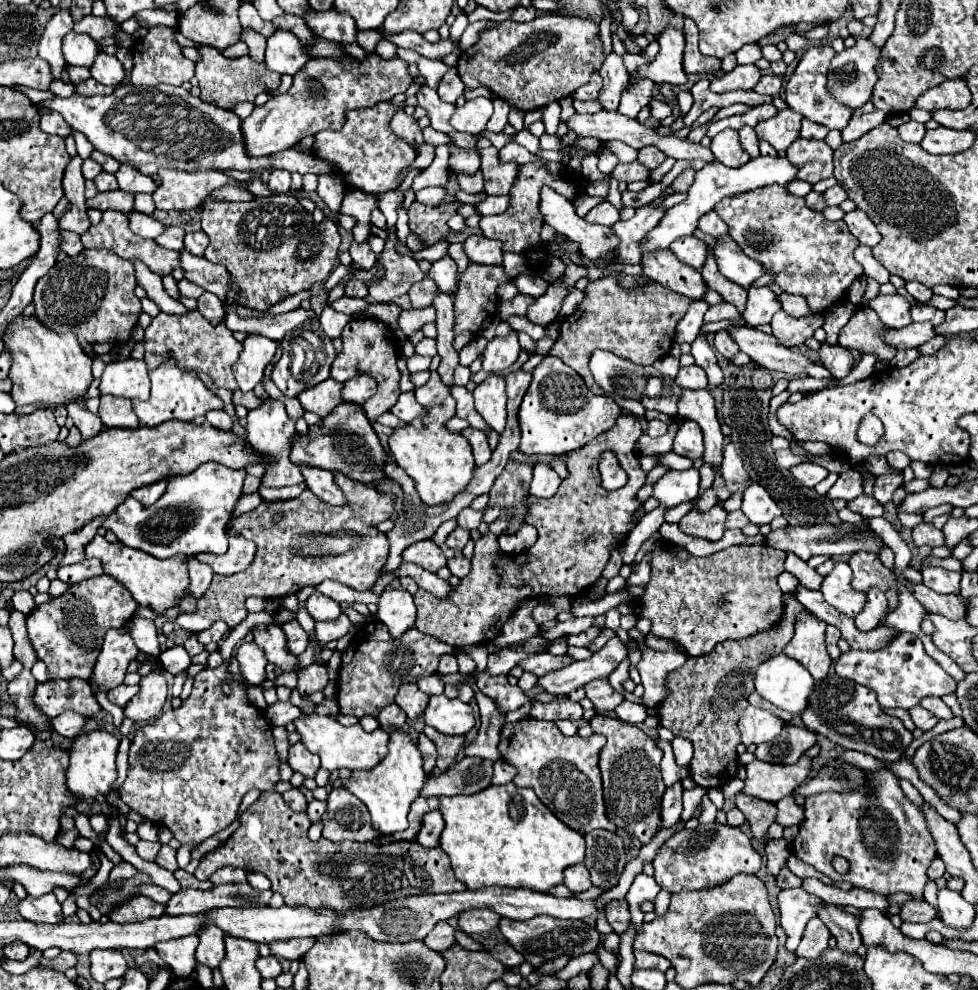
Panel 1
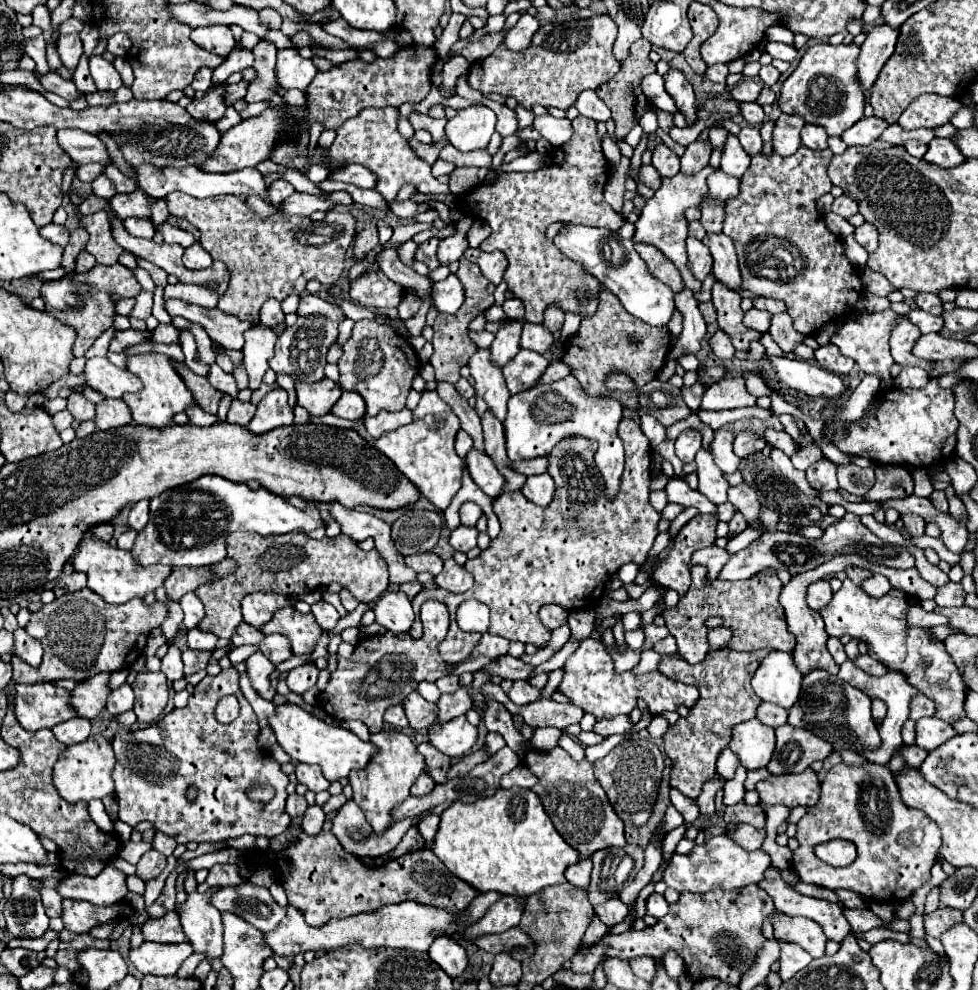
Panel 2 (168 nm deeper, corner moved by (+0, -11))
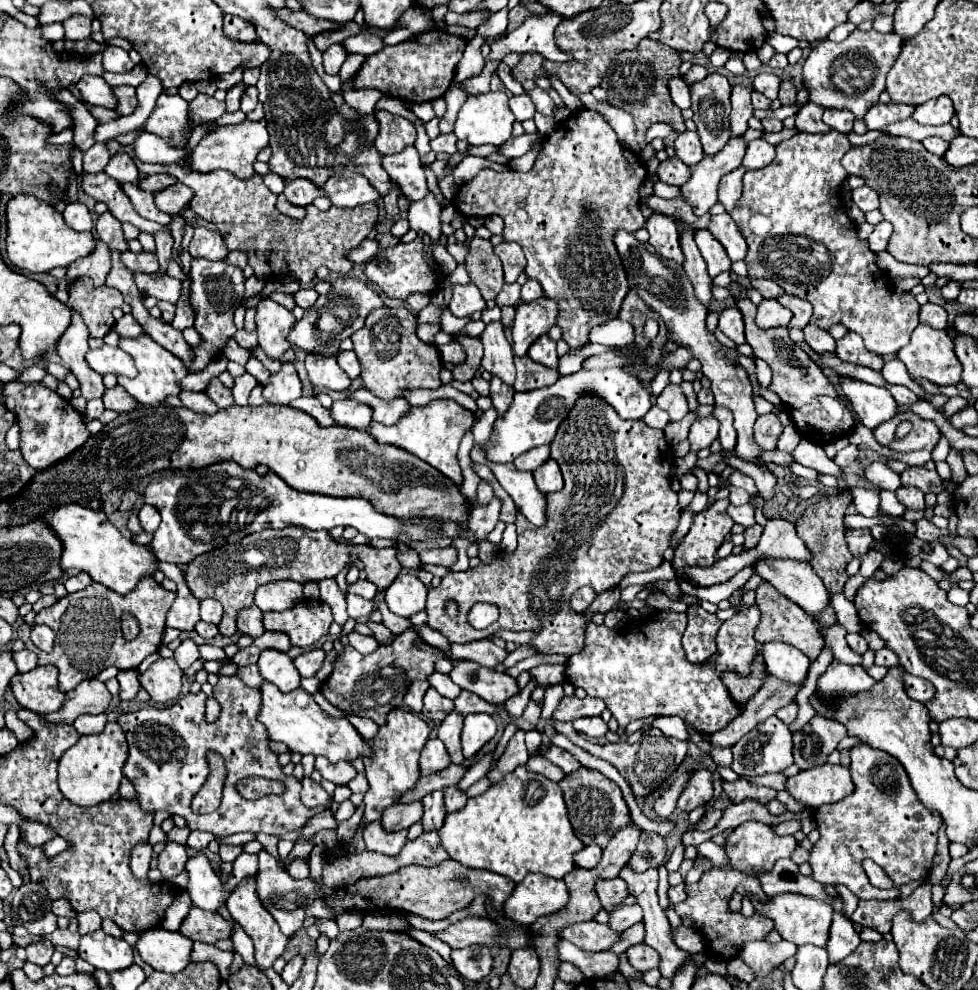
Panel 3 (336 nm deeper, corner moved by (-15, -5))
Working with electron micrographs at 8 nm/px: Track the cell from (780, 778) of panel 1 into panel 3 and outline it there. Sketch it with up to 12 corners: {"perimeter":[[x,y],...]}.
{"perimeter":[[824,763],[786,779],[806,807],[854,791],[848,767]]}

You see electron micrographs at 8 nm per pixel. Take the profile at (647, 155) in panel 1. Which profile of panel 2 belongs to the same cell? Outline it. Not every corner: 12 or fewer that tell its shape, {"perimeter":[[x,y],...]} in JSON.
{"perimeter":[[665,143],[653,149],[653,167],[663,177],[679,173],[679,155]]}

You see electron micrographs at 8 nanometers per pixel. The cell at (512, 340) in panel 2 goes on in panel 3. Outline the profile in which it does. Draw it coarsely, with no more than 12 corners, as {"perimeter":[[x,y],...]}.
{"perimeter":[[556,301],[520,303],[512,327],[518,357],[556,323]]}

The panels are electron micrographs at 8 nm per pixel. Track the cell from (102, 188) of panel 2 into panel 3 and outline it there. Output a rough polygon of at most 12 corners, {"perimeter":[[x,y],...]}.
{"perimeter":[[116,155],[104,169],[118,183],[138,181],[138,169],[128,155]]}

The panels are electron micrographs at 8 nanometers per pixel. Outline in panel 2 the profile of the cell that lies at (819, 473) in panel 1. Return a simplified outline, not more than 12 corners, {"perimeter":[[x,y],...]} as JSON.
{"perimeter":[[829,459],[807,469],[813,489],[839,489],[837,467]]}

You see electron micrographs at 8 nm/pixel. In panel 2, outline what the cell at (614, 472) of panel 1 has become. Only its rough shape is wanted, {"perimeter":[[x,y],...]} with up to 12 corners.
{"perimeter":[[573,375],[509,397],[511,461],[545,457],[583,435],[617,495],[617,399],[589,397]]}

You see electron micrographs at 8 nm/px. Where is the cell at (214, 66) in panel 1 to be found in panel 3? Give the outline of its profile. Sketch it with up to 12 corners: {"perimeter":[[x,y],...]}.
{"perimeter":[[199,93],[190,101],[194,123],[216,121],[226,103]]}

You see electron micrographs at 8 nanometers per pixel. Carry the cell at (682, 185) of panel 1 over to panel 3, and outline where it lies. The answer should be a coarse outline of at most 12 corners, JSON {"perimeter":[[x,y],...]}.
{"perimeter":[[732,87],[730,137],[740,137],[752,117],[750,89]]}

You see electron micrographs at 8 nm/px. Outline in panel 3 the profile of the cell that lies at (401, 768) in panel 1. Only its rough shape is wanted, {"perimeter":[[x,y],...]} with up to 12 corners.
{"perimeter":[[402,709],[388,715],[364,759],[364,819],[420,779],[430,729]]}

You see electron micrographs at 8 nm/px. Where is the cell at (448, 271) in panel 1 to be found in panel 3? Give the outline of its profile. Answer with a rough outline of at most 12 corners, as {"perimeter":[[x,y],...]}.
{"perimeter":[[474,283],[454,285],[450,311],[470,317],[486,307]]}

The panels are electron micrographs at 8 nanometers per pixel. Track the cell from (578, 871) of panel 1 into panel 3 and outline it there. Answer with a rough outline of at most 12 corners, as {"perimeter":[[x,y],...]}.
{"perimeter":[[586,845],[574,855],[578,867],[596,867],[602,859],[598,845]]}

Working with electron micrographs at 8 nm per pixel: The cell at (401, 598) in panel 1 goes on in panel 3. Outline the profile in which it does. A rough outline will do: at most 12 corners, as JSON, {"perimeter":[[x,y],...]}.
{"perimeter":[[400,575],[386,589],[394,615],[412,617],[426,607],[426,587]]}

